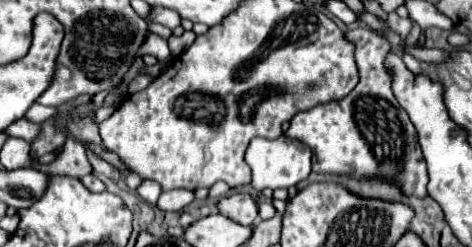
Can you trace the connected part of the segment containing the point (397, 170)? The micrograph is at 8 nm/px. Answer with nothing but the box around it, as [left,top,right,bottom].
[285,27,427,197]

